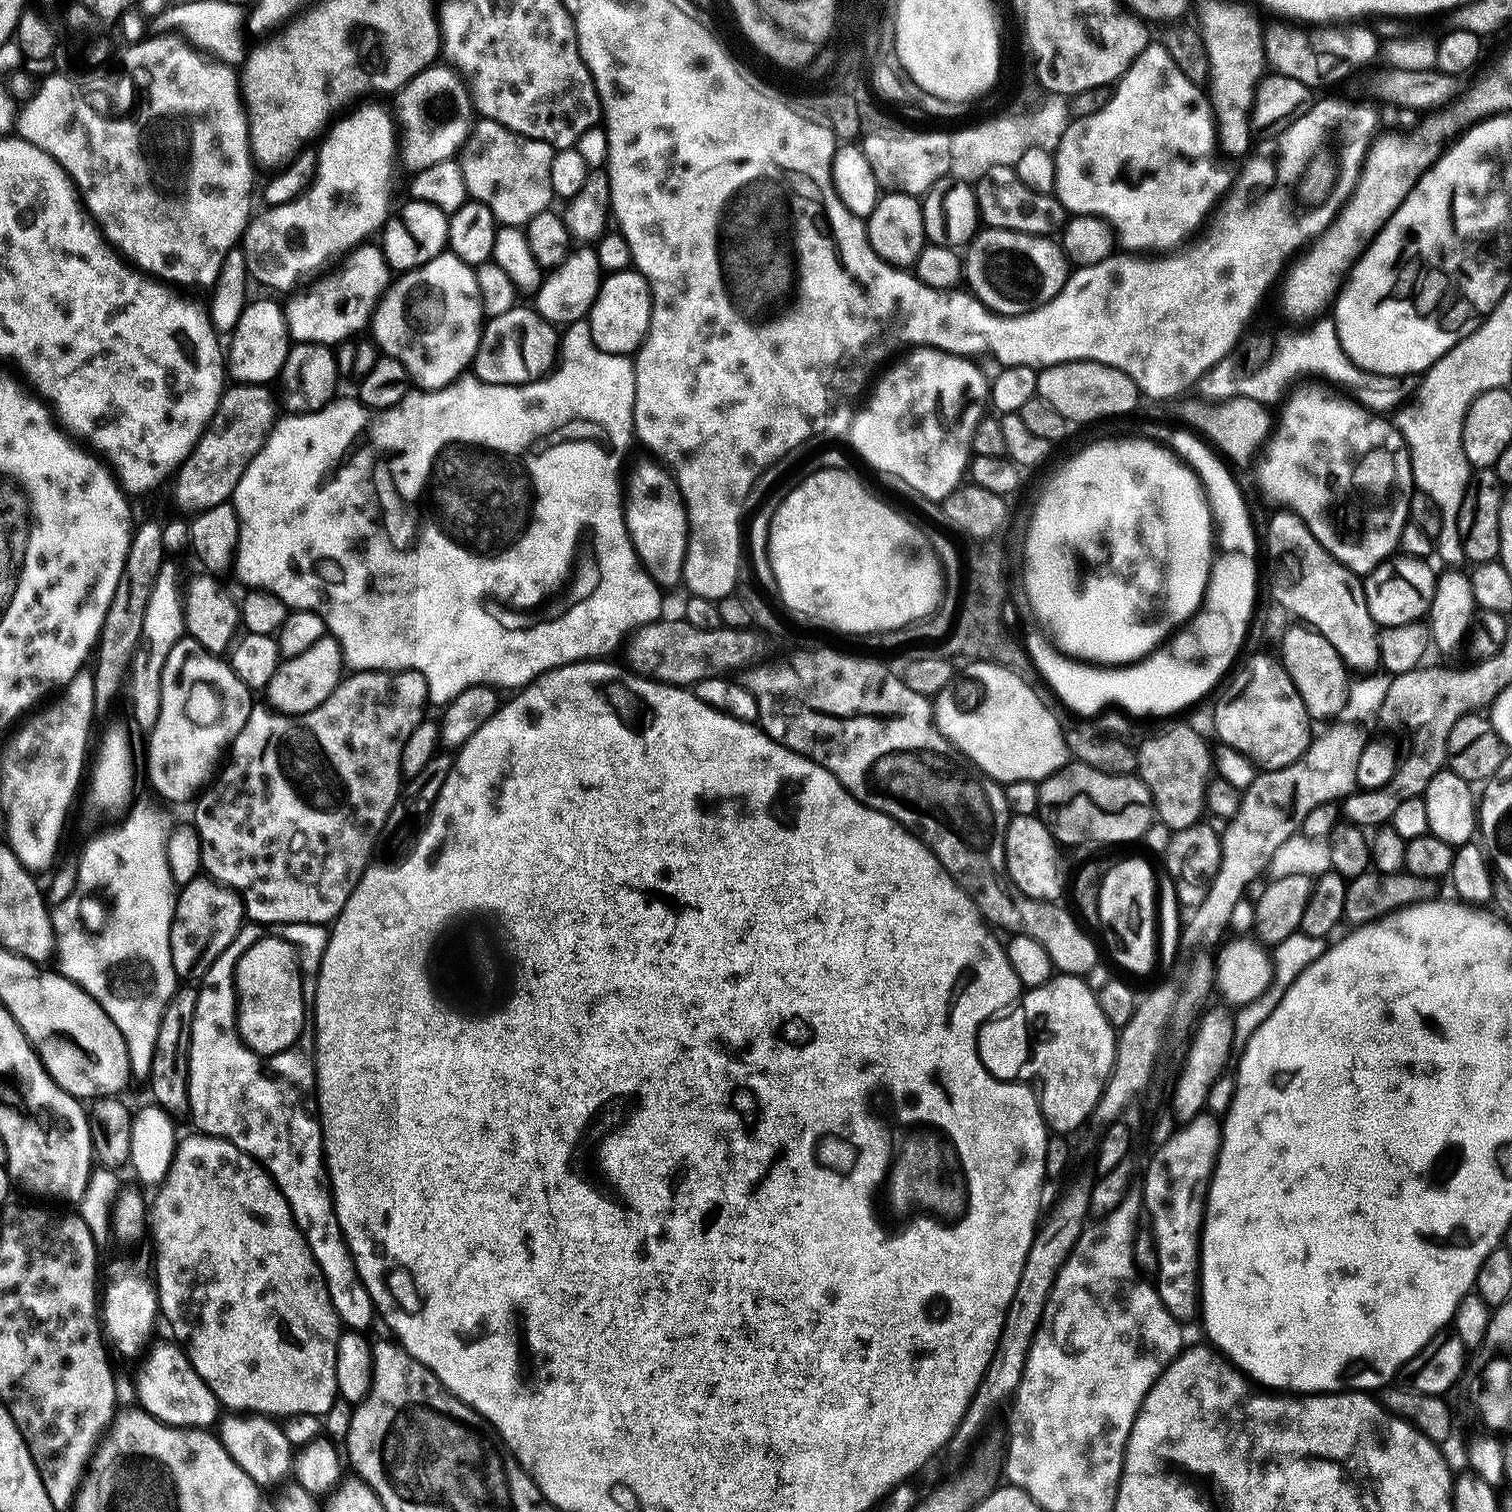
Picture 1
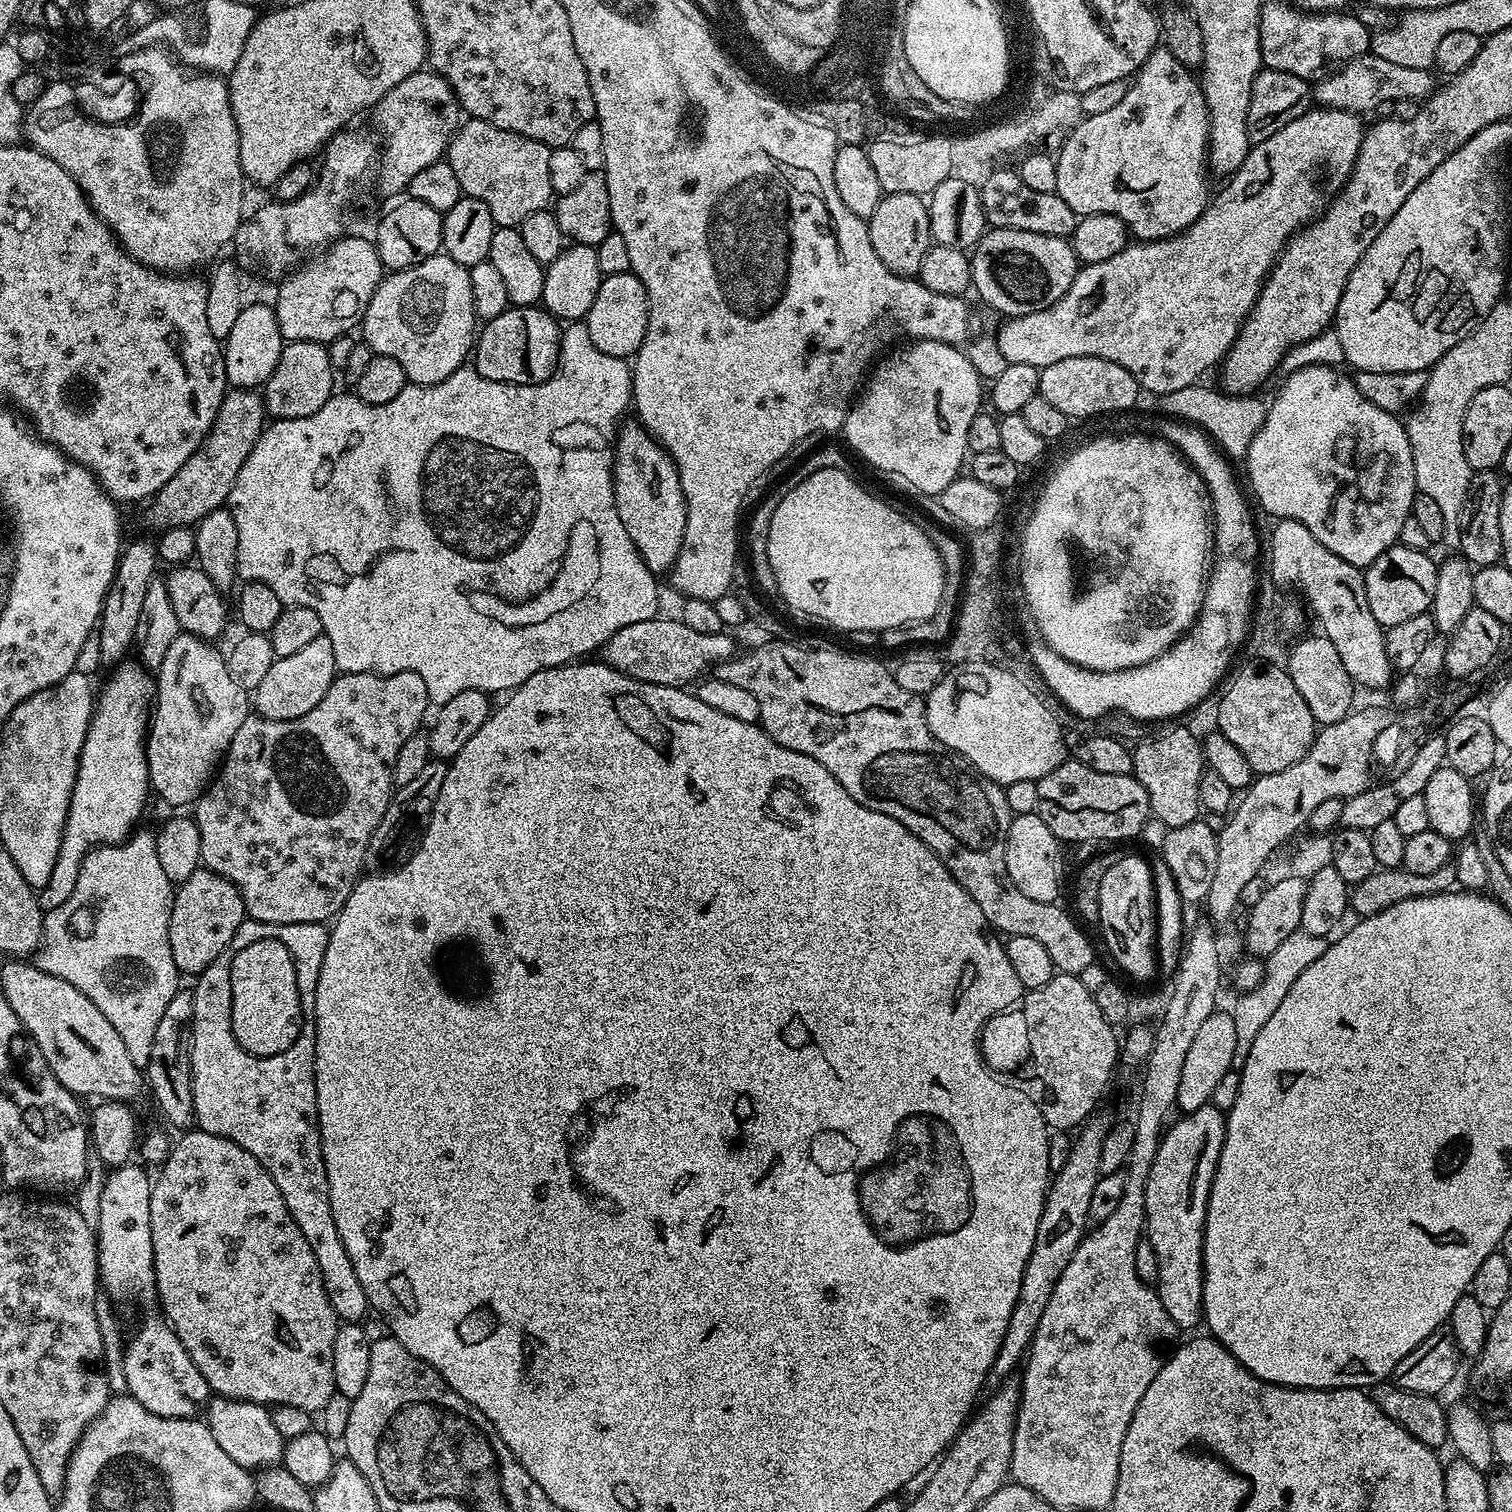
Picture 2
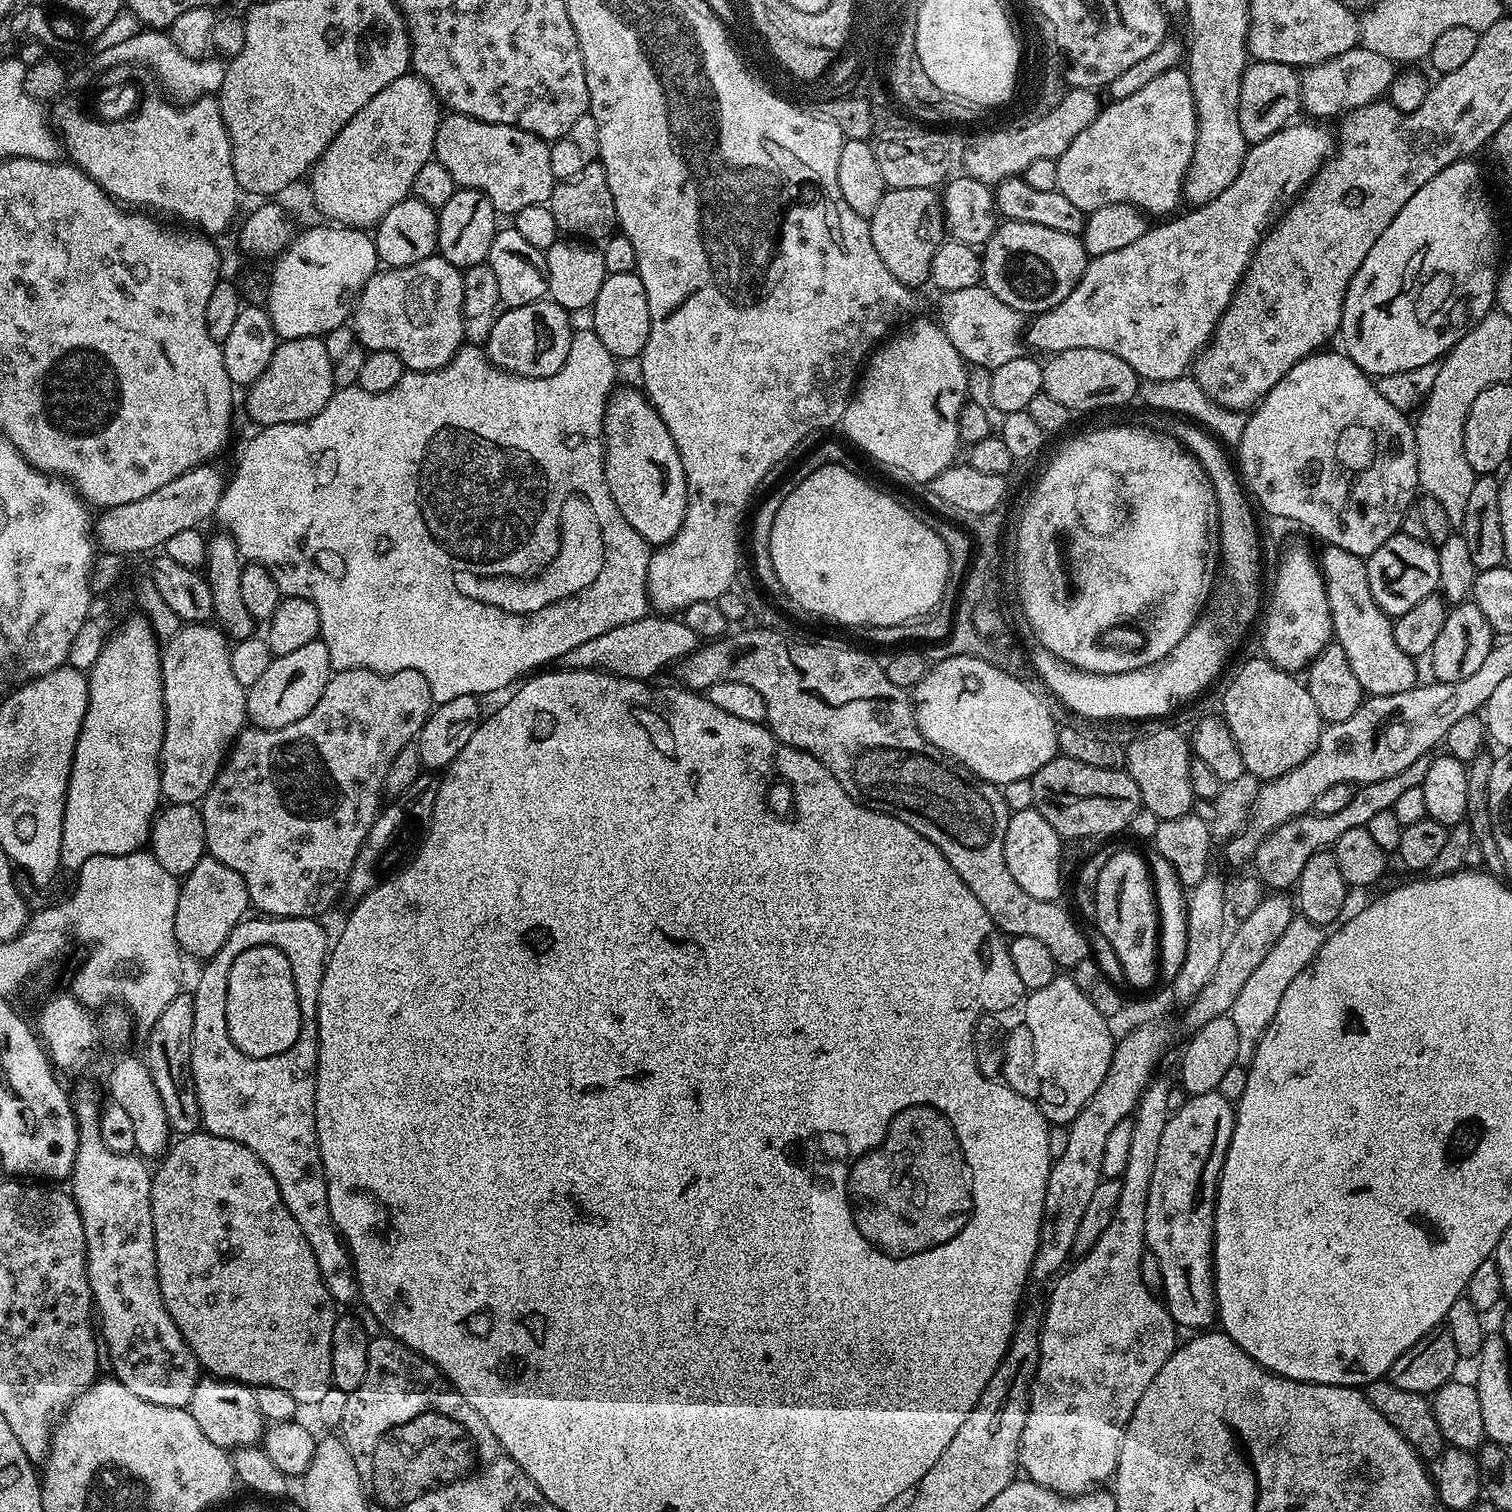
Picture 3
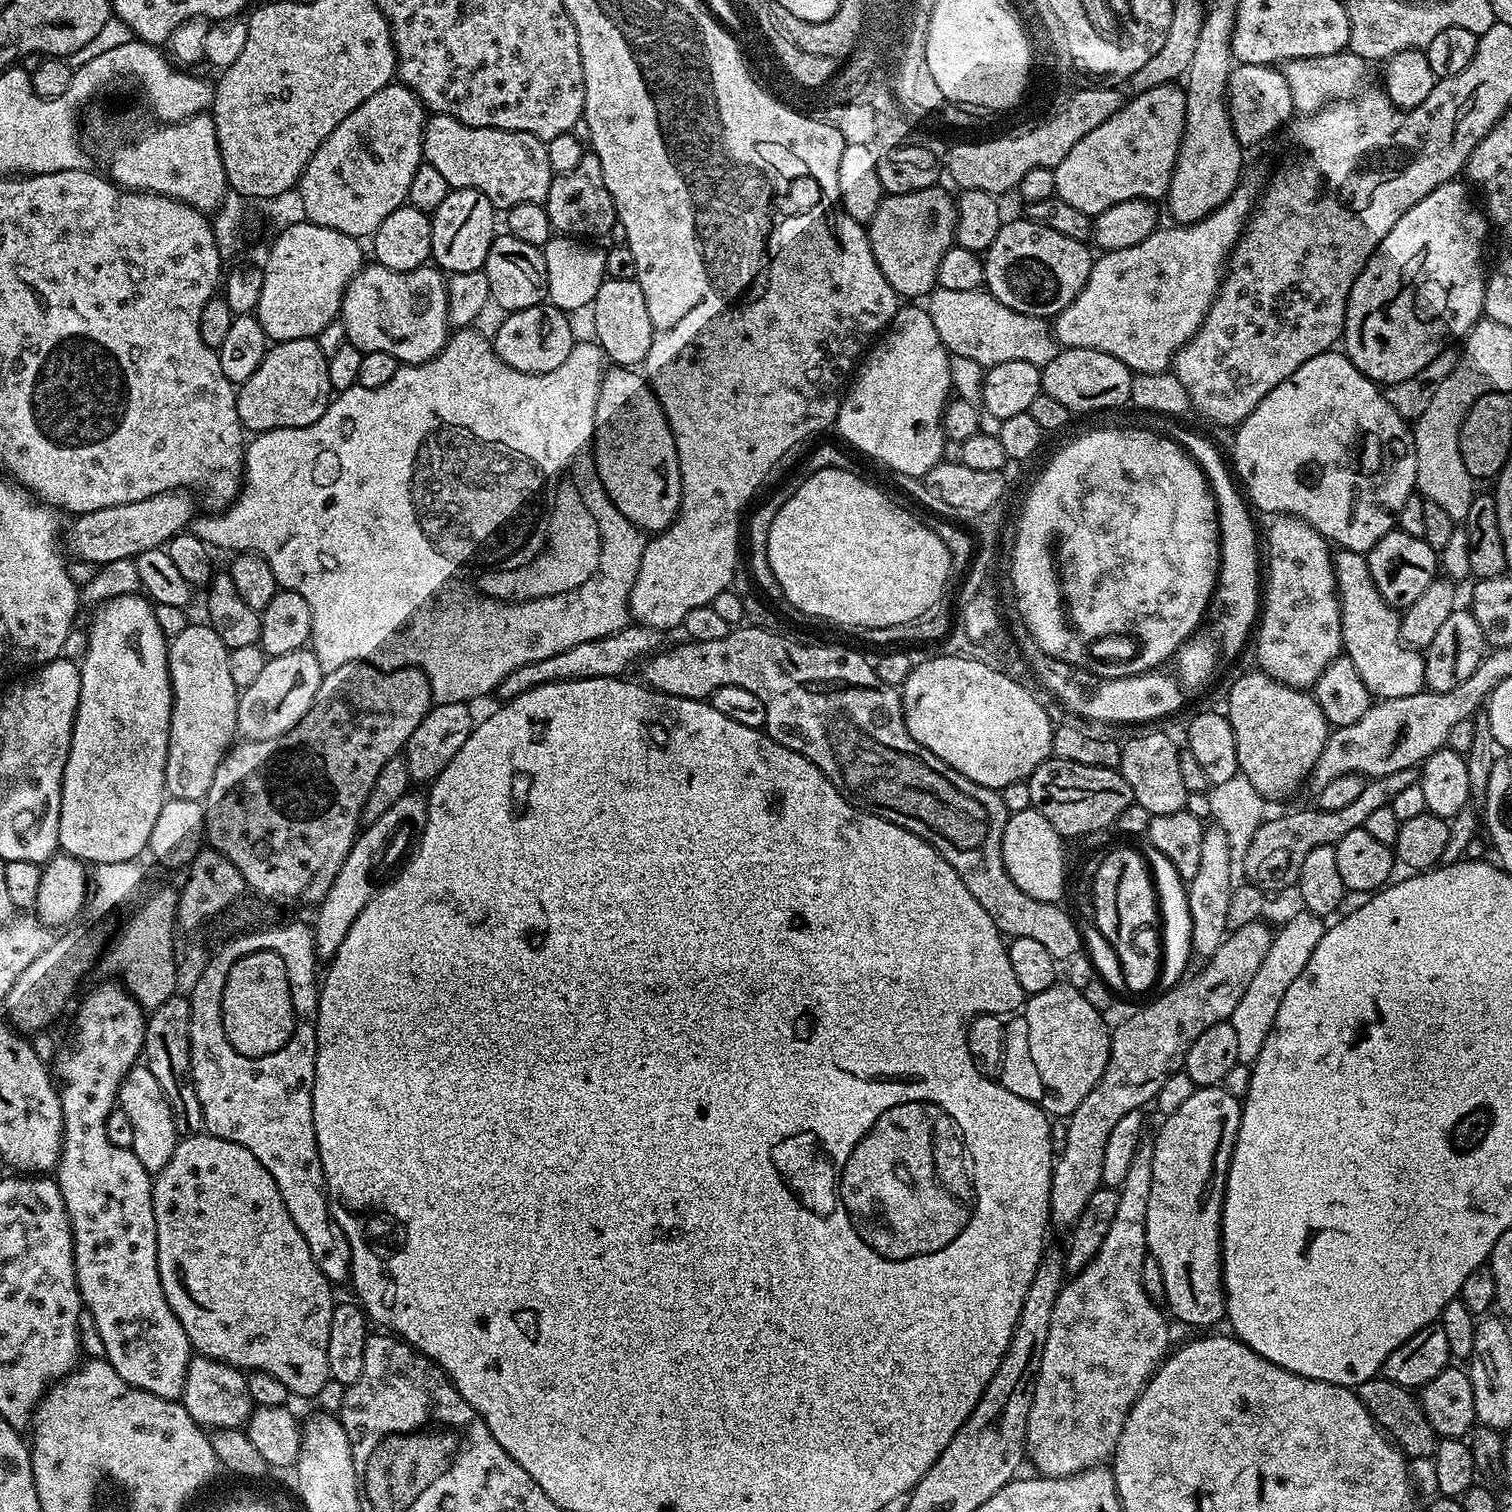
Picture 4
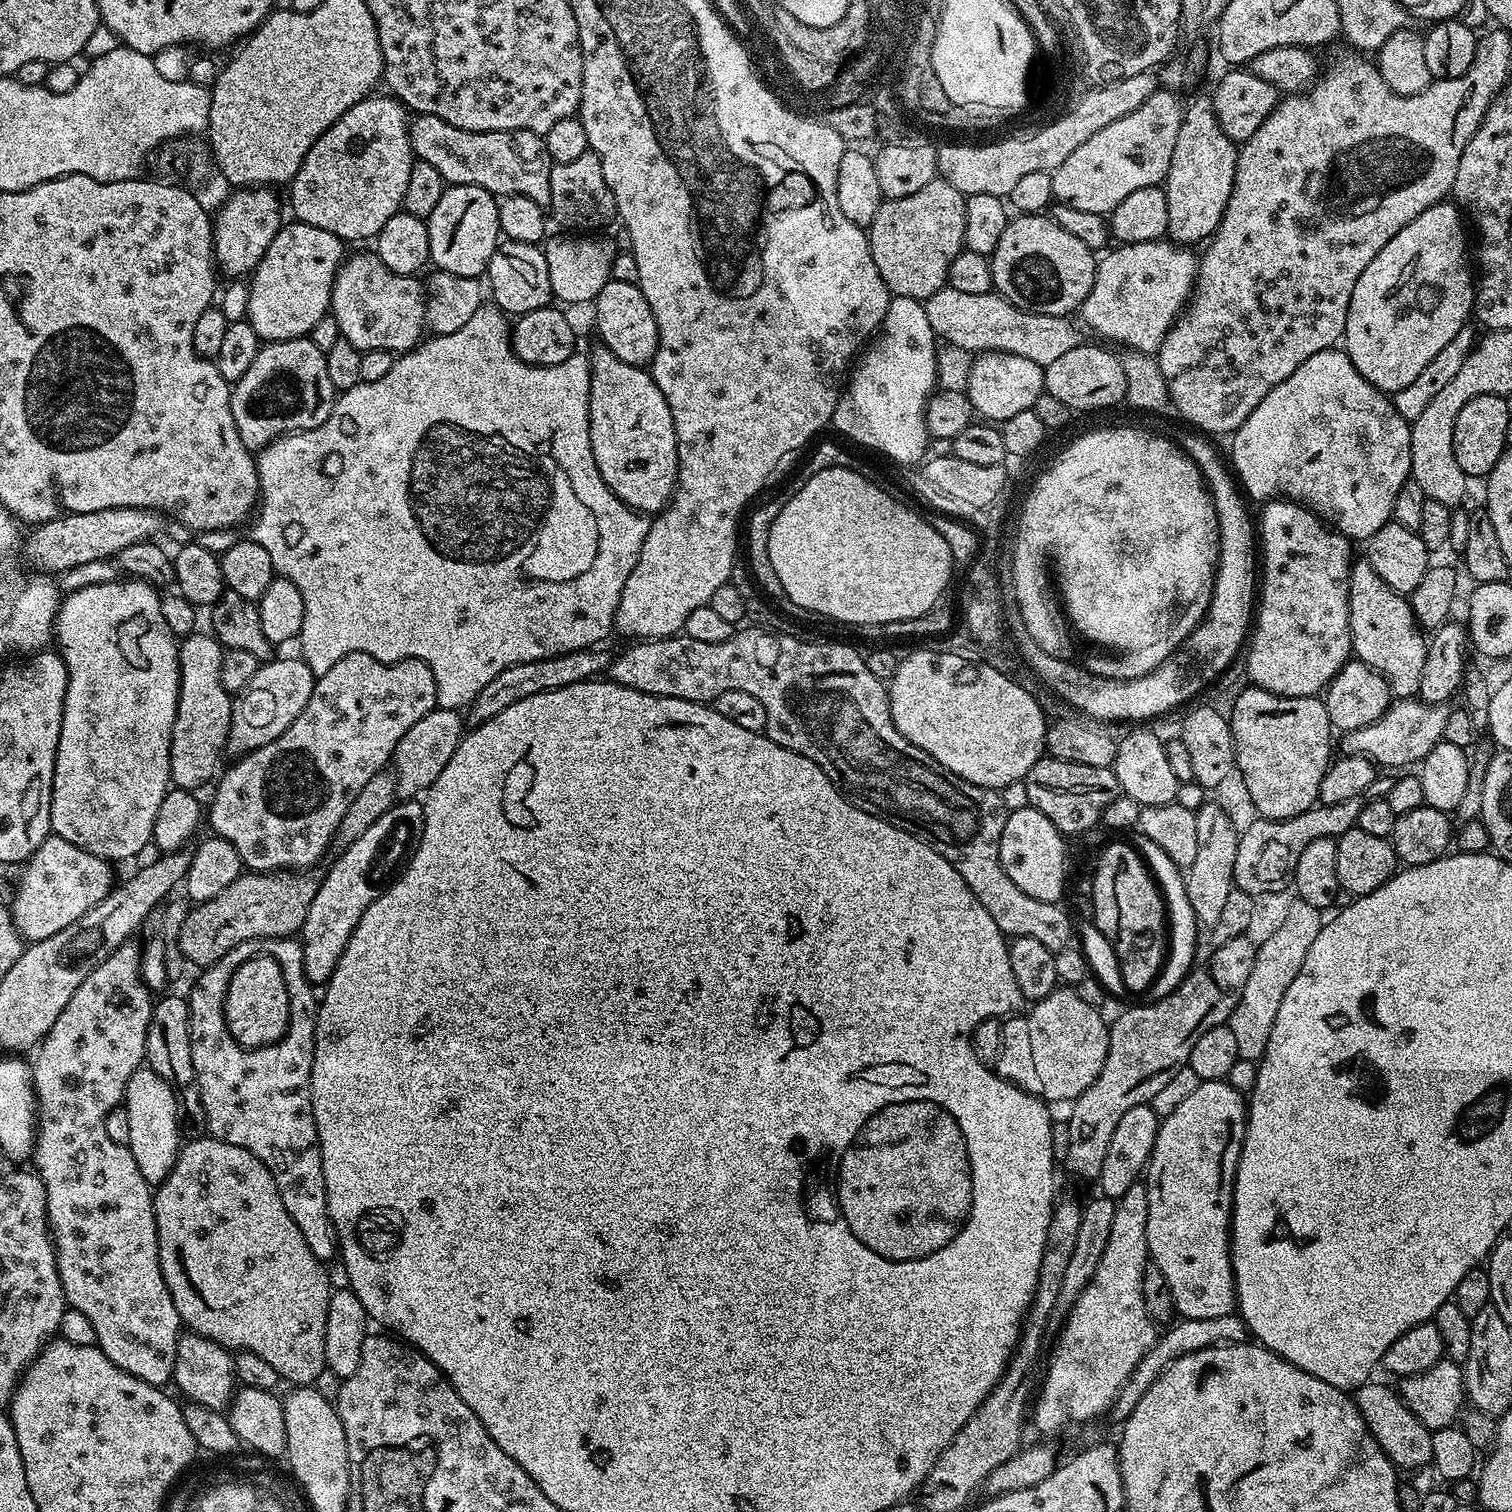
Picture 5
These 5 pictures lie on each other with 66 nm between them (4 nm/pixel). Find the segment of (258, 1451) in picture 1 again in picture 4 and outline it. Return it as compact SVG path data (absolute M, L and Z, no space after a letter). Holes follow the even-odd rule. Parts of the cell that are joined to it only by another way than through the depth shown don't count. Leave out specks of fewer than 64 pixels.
M193 1355L188 1362L184 1395L184 1409L194 1418L194 1422L205 1430L217 1428L243 1429L252 1415L253 1402L248 1393L248 1378L233 1364L223 1364L209 1356Z

